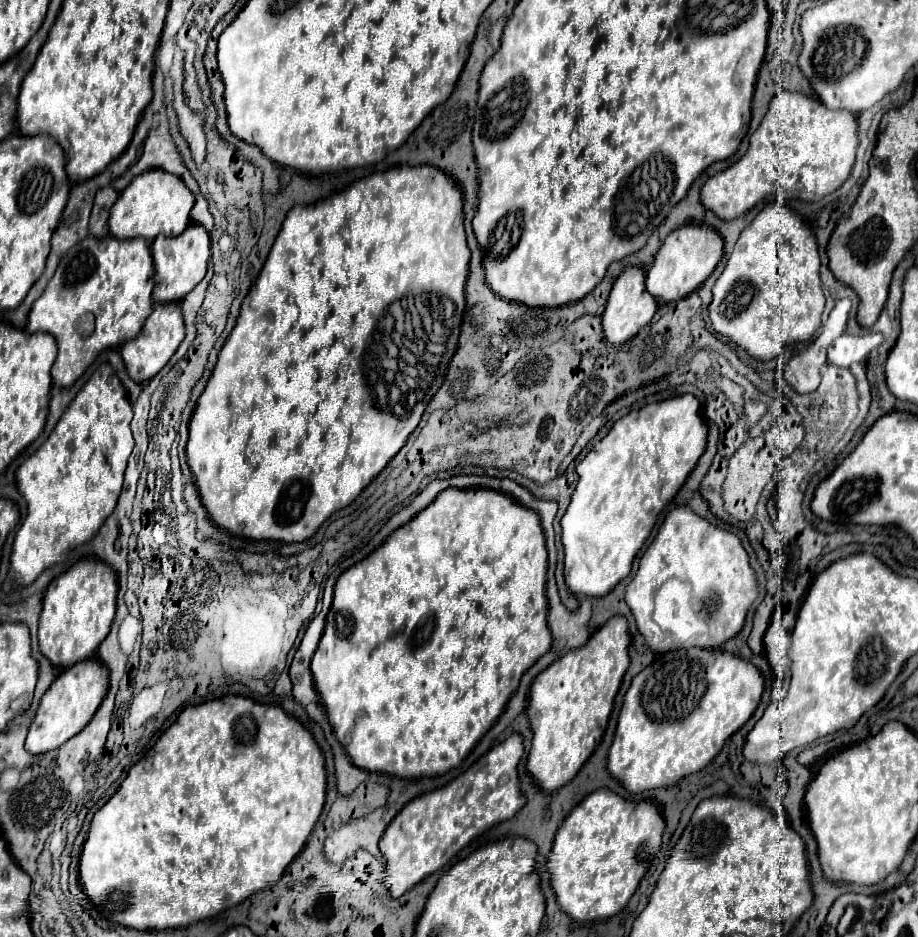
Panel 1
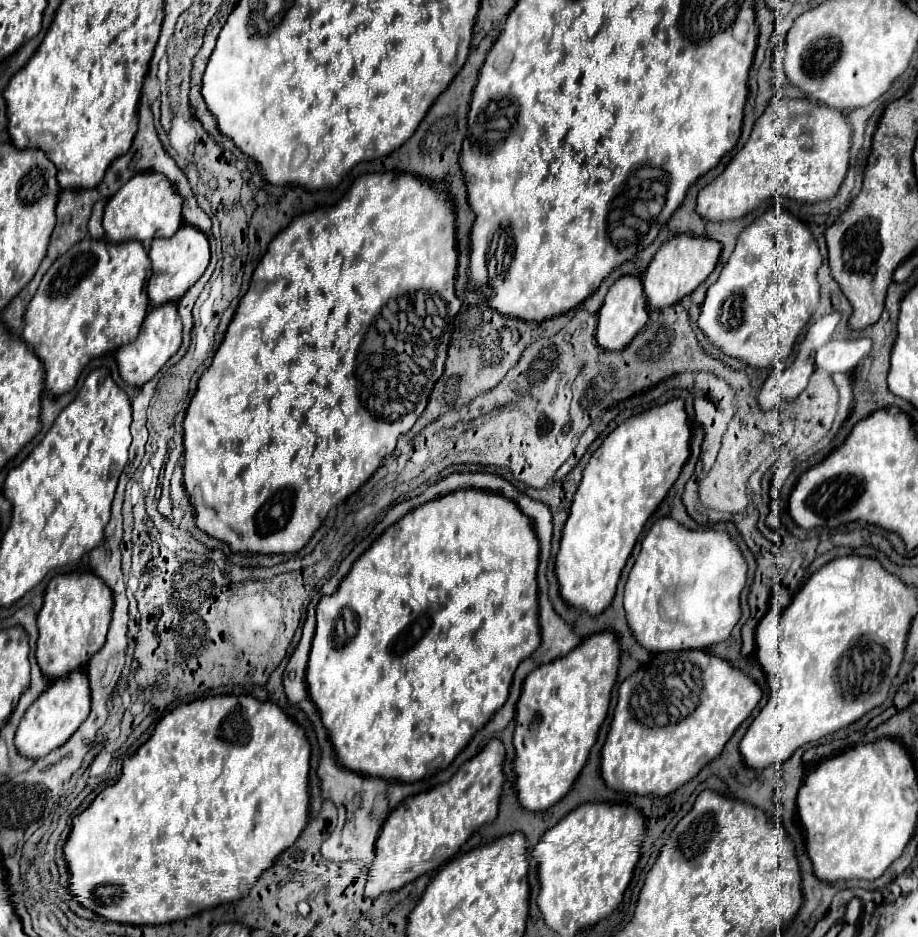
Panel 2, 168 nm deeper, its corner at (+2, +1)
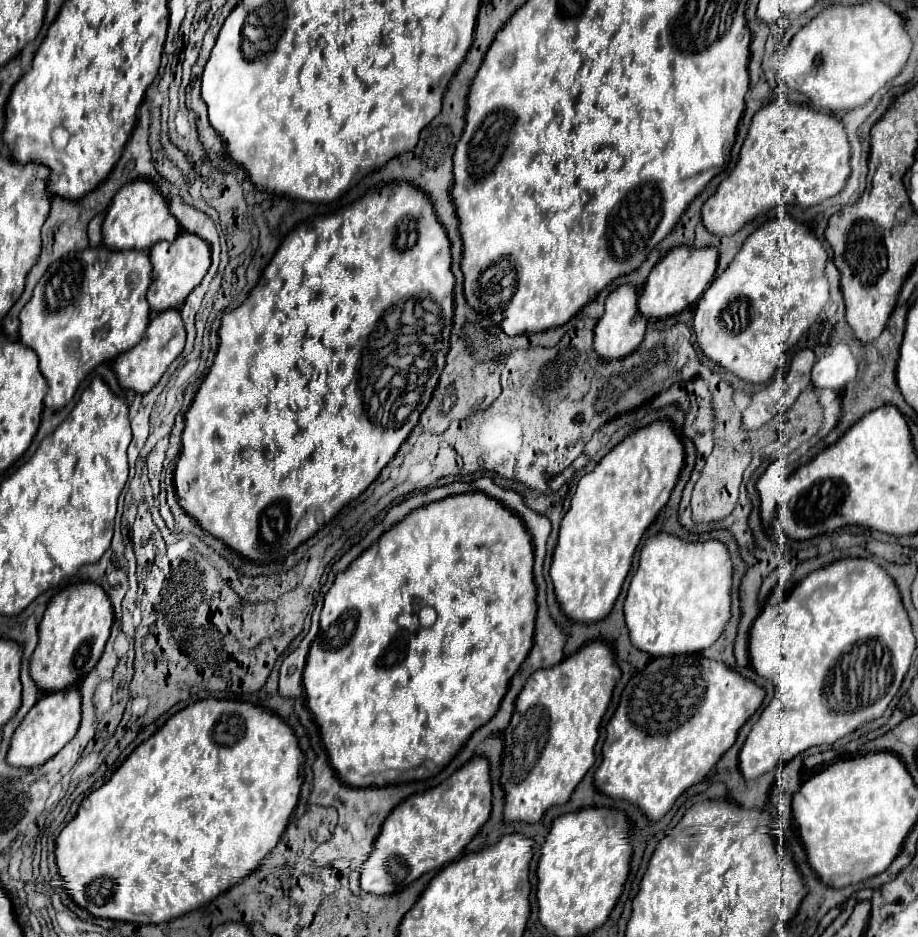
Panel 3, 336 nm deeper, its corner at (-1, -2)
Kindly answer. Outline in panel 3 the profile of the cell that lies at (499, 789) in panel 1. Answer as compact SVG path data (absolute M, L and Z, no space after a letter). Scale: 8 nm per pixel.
M473 756L467 764L463 764L457 772L453 772L445 782L441 782L439 786L435 786L435 788L431 788L431 790L427 790L427 792L423 792L423 794L413 794L413 796L409 796L405 802L401 802L391 814L389 814L389 818L385 818L385 822L383 822L383 828L381 828L381 834L377 836L377 842L375 842L375 846L373 846L373 852L369 854L369 858L363 862L363 866L361 866L361 888L365 890L365 892L371 892L371 894L393 894L393 892L401 892L407 884L411 884L413 880L417 880L421 874L425 874L425 872L429 872L429 870L439 870L439 868L443 868L445 864L449 864L449 862L453 862L453 860L457 860L461 854L463 854L463 848L471 842L471 838L479 832L479 828L489 820L489 814L491 814L491 780L489 780L489 762L487 762L487 758L483 758L483 756Z

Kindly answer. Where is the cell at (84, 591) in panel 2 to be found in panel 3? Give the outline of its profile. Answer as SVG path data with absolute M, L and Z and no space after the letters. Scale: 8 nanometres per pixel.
M95 582L63 588L51 598L39 624L39 644L31 656L31 678L45 692L79 686L103 654L113 624L113 606L105 590Z

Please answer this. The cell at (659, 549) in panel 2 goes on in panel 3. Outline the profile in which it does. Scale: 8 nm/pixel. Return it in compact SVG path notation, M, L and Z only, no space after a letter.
M665 532L651 536L641 548L639 568L631 578L629 594L625 600L625 622L633 646L651 656L695 654L709 648L721 636L731 616L731 574L733 564L725 544L719 540L691 544Z

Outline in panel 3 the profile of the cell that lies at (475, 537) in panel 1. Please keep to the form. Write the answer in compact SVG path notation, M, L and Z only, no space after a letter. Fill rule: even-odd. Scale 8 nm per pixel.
M467 492L467 494L443 498L439 502L431 502L423 508L413 510L391 530L387 530L371 548L367 548L357 560L353 560L347 570L337 574L331 590L325 596L325 604L321 612L321 628L317 638L313 640L305 664L303 686L305 686L307 708L313 714L315 722L319 724L319 732L337 778L341 778L341 782L345 782L347 786L357 786L357 788L391 786L391 784L429 778L431 776L429 770L425 770L423 766L427 762L435 766L449 764L451 758L459 752L459 748L467 742L467 738L481 724L485 724L489 718L495 716L499 702L507 692L507 684L511 676L519 670L519 666L523 664L525 656L533 646L535 610L537 604L535 604L535 582L533 582L533 544L529 532L525 530L521 518L517 518L511 510L507 510L503 504L489 498L487 494ZM423 606L433 606L437 612L437 622L429 628L423 628L419 624L419 610ZM385 770L401 770L409 774L383 774Z

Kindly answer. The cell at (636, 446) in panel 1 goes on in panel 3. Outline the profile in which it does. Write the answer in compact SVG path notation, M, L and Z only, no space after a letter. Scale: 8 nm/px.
M657 420L625 436L625 440L617 444L597 464L593 472L585 474L579 480L575 496L571 500L571 508L561 522L559 540L551 562L551 580L555 584L557 602L567 618L571 618L573 622L593 624L603 620L613 610L613 604L629 574L635 548L645 530L649 528L649 524L659 514L659 510L667 504L669 494L679 478L681 466L683 466L683 446L679 438L673 434L669 422Z

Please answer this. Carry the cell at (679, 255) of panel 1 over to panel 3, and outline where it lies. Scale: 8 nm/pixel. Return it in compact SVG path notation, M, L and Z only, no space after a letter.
M679 246L679 248L673 248L671 252L667 252L667 256L657 262L657 266L651 270L651 274L645 282L645 288L637 302L639 314L645 318L667 318L667 316L673 316L673 314L685 310L691 304L695 304L715 278L717 258L719 258L719 254L715 248L699 250L699 248Z

